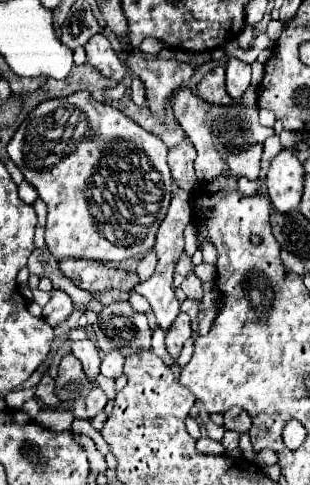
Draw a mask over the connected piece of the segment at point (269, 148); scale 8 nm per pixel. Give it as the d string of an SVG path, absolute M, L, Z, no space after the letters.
M271 136L271 138L265 140L265 144L263 144L263 158L261 158L263 170L267 170L271 158L273 158L277 152L281 152L281 148L283 148L283 146L281 146L281 142L279 142L277 136Z

